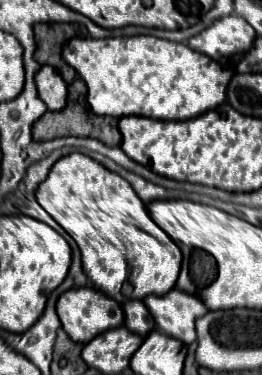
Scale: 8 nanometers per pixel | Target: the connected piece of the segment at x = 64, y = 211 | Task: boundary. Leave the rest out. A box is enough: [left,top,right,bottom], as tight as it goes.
[36,154,182,304]

